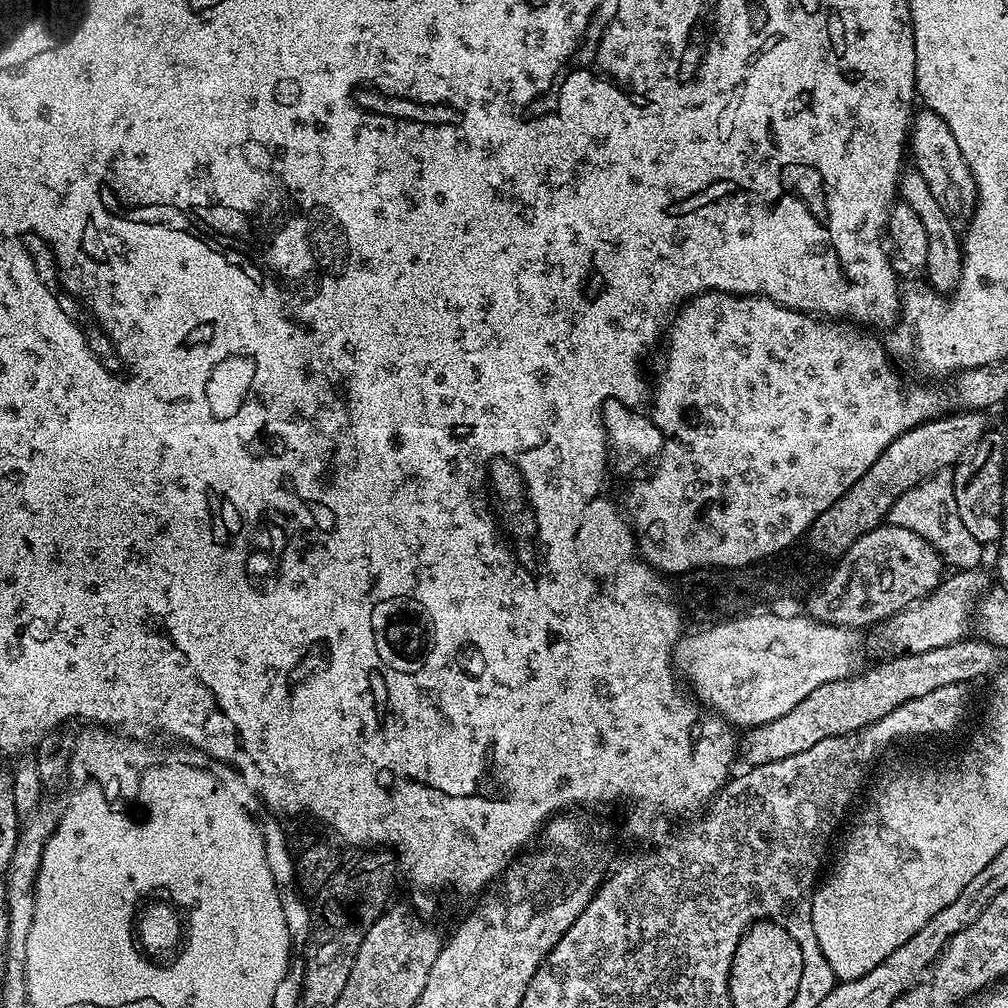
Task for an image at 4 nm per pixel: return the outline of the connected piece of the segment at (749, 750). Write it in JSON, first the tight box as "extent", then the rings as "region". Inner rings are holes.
{"extent":[738,638,1006,766],"region":[[[965,638],[958,642],[950,642],[950,646],[938,646],[938,650],[926,650],[925,652],[905,652],[903,654],[893,655],[893,660],[886,660],[882,664],[876,665],[874,668],[867,667],[864,671],[854,676],[847,676],[844,680],[838,682],[826,682],[822,686],[818,686],[818,690],[812,691],[811,694],[806,694],[806,698],[802,698],[802,702],[798,702],[798,706],[794,706],[794,710],[788,711],[786,714],[782,714],[782,718],[774,718],[774,722],[766,722],[760,724],[757,728],[747,729],[743,733],[742,739],[739,741],[738,748],[742,753],[742,760],[745,760],[745,765],[755,766],[757,764],[765,764],[766,762],[778,762],[782,758],[790,758],[793,754],[800,754],[802,750],[808,750],[810,746],[814,746],[817,742],[822,742],[822,738],[830,738],[831,736],[849,736],[851,734],[859,733],[861,728],[865,728],[867,724],[873,724],[882,718],[886,714],[894,711],[899,704],[905,704],[906,702],[913,700],[914,698],[920,698],[926,694],[930,694],[930,690],[938,690],[938,686],[950,686],[951,684],[963,684],[965,686],[971,685],[971,680],[980,680],[991,677],[993,674],[1000,671],[1005,667],[1006,656],[1005,649],[999,648],[996,644],[989,644],[987,640],[983,638]]]}

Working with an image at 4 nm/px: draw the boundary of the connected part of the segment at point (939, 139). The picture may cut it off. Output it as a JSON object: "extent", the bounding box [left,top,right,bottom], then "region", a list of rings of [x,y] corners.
{"extent":[910,110,976,222],"region":[[[920,110],[913,115],[910,121],[910,156],[916,159],[915,171],[926,178],[926,186],[930,186],[930,194],[934,194],[938,206],[942,206],[954,222],[967,221],[976,211],[976,183],[970,166],[966,166],[966,158],[962,158],[962,150],[958,150],[958,142],[954,142],[954,136],[950,134],[950,126],[942,122],[938,113]]]}

